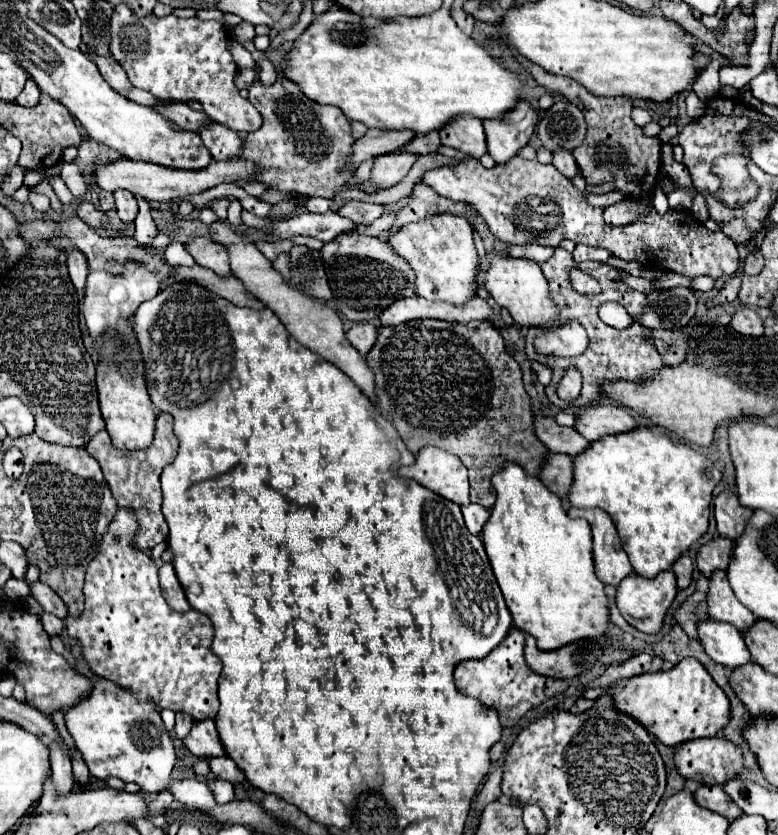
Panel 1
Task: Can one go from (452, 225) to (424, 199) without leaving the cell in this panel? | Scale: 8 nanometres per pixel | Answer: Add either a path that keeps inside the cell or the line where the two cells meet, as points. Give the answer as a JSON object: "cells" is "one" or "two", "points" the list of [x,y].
{"cells":"two","points":[[384,238],[393,236],[393,233],[396,233],[406,224],[419,222],[428,216],[436,214],[448,213],[449,215],[467,218],[472,222]]}

